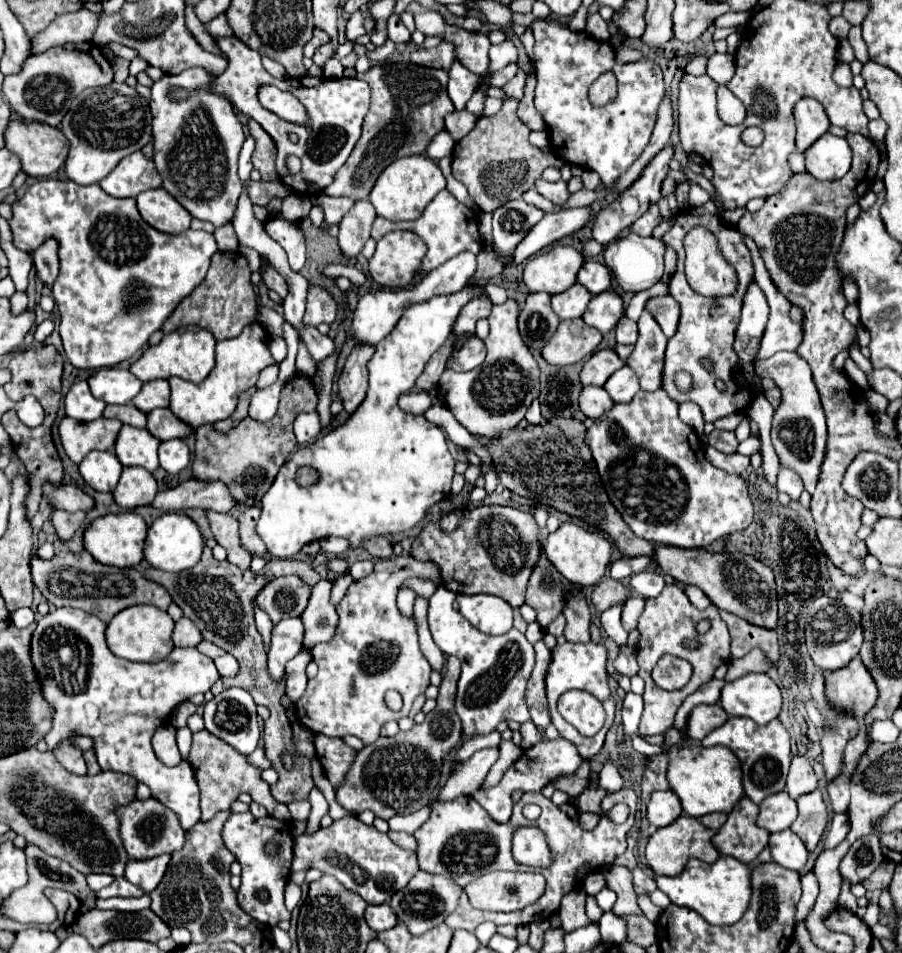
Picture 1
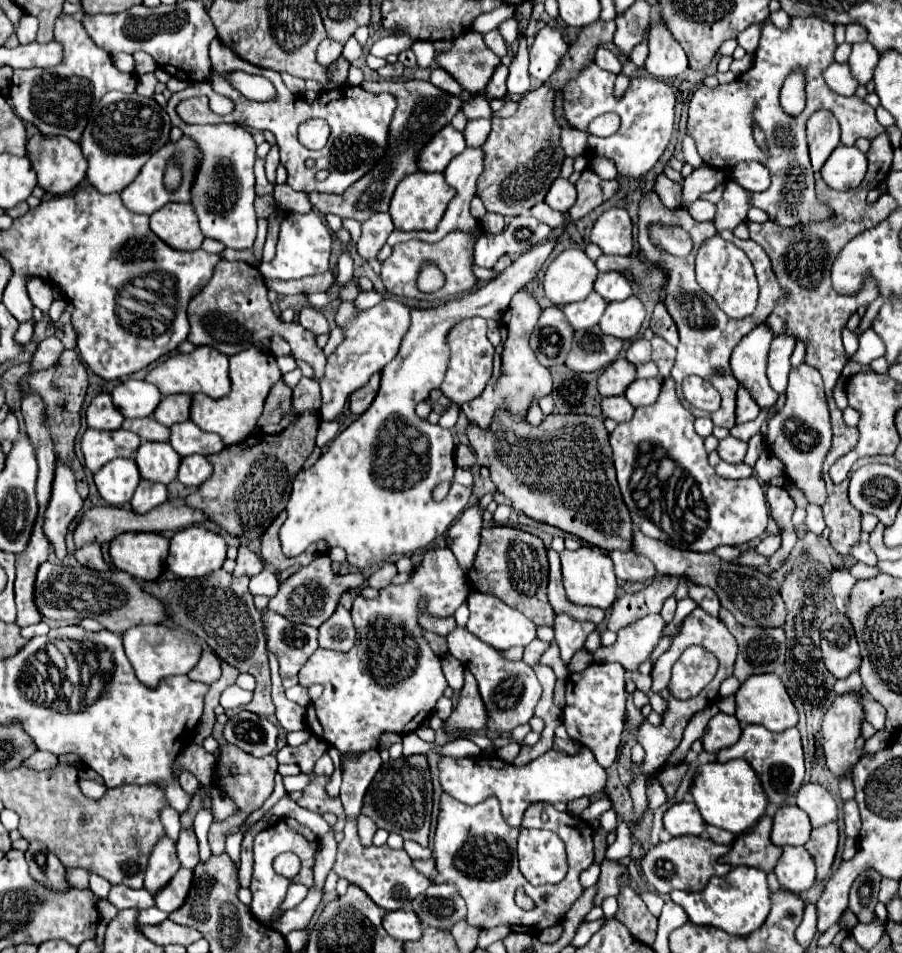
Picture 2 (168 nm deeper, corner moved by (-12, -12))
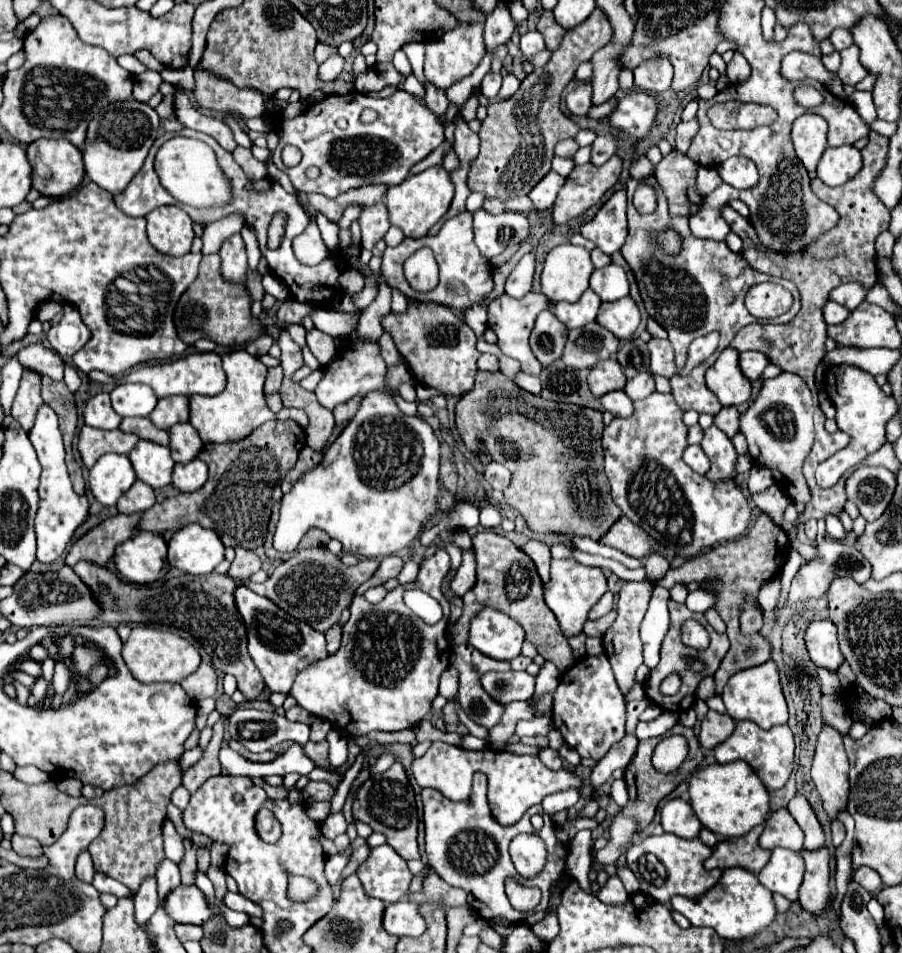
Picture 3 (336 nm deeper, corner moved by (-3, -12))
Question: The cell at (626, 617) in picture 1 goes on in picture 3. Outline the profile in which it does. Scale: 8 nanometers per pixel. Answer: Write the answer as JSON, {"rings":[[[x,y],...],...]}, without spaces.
{"rings":[[[645,580],[643,582],[625,582],[621,588],[621,594],[619,594],[619,602],[617,602],[617,620],[603,636],[603,648],[611,660],[615,680],[617,680],[621,692],[629,692],[629,688],[635,684],[635,670],[643,664],[643,642],[639,638],[639,626],[647,612],[651,590],[653,590],[653,586],[647,584]]]}

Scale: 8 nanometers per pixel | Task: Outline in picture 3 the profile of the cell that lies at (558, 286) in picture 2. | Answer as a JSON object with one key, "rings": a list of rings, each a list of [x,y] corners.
{"rings":[[[561,244],[553,248],[541,272],[541,292],[549,302],[575,302],[589,288],[593,264],[581,246]]]}

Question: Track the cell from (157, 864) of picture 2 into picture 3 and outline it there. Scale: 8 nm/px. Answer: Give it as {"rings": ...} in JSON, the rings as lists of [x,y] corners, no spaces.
{"rings":[[[149,876],[141,882],[137,894],[135,894],[135,920],[141,928],[145,928],[145,920],[157,910],[159,896],[157,896],[157,878]]]}

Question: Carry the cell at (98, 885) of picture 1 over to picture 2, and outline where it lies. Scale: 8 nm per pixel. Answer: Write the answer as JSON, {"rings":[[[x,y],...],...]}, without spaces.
{"rings":[[[90,874],[90,890],[92,890],[96,896],[104,898],[104,896],[108,896],[108,892],[110,892],[110,882],[104,880],[104,878],[98,878],[96,874]]]}

